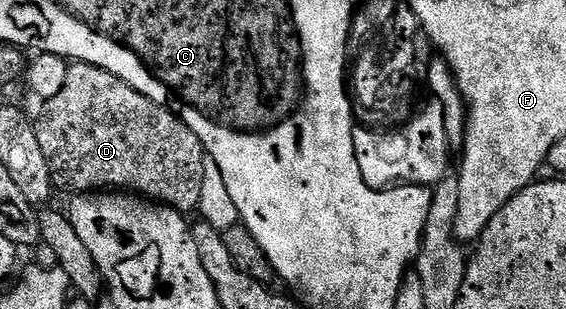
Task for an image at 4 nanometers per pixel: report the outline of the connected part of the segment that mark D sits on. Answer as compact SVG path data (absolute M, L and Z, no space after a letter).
M73 61L68 67L66 84L63 86L62 92L58 92L58 96L47 99L43 106L44 115L41 116L40 122L38 118L35 123L38 142L42 144L42 152L46 152L46 160L50 164L53 175L59 181L61 178L70 189L76 190L72 192L96 192L101 188L123 188L128 192L139 192L145 199L155 200L157 203L171 206L181 212L195 211L199 207L202 200L202 188L206 171L206 164L204 164L204 162L206 163L206 151L202 140L198 140L196 133L185 124L175 109L169 108L165 103L156 102L154 99L148 98L142 91L136 90L130 83L115 75L114 72L106 67L77 61Z

